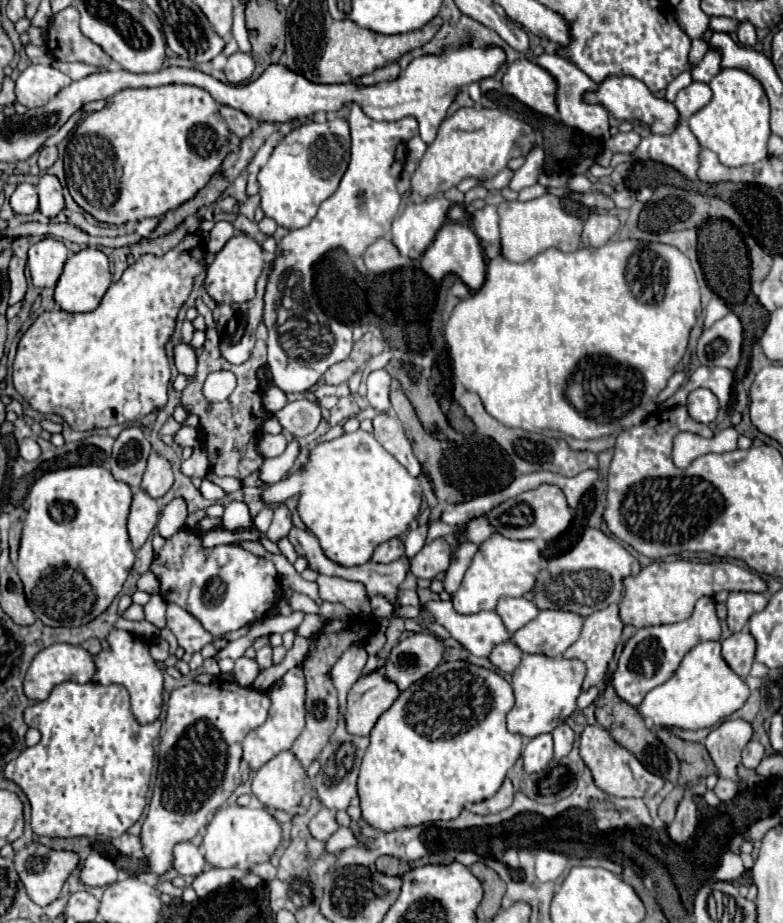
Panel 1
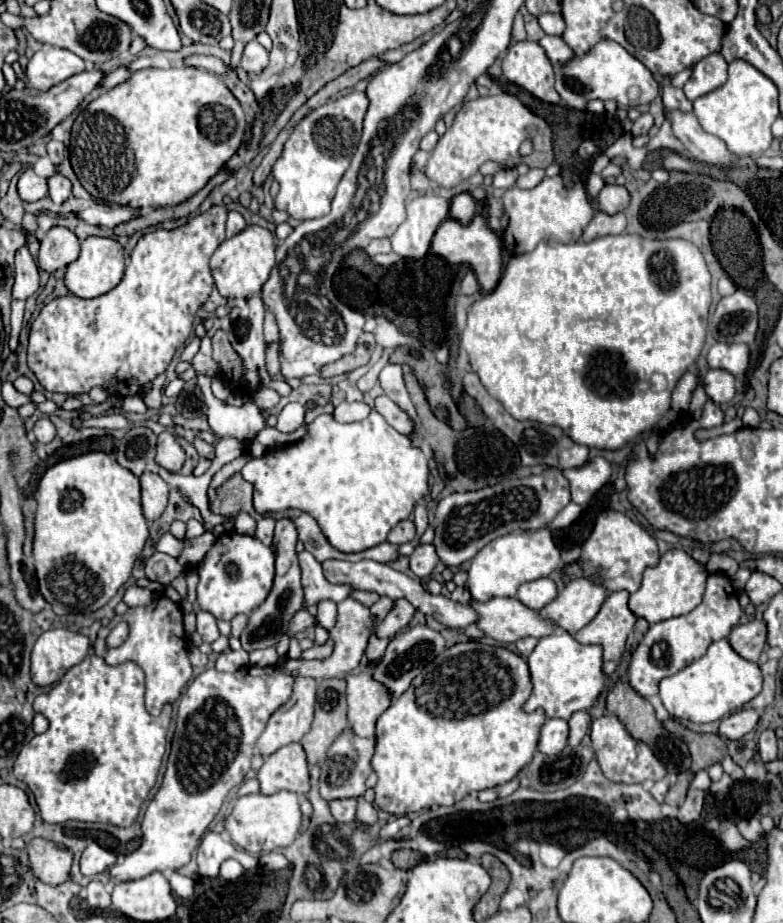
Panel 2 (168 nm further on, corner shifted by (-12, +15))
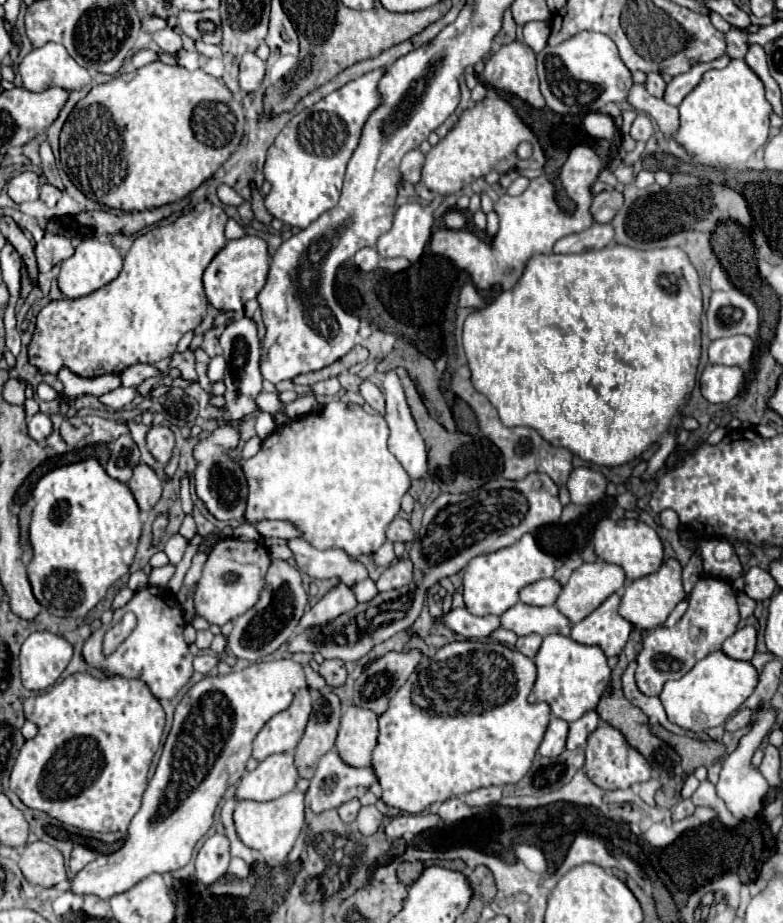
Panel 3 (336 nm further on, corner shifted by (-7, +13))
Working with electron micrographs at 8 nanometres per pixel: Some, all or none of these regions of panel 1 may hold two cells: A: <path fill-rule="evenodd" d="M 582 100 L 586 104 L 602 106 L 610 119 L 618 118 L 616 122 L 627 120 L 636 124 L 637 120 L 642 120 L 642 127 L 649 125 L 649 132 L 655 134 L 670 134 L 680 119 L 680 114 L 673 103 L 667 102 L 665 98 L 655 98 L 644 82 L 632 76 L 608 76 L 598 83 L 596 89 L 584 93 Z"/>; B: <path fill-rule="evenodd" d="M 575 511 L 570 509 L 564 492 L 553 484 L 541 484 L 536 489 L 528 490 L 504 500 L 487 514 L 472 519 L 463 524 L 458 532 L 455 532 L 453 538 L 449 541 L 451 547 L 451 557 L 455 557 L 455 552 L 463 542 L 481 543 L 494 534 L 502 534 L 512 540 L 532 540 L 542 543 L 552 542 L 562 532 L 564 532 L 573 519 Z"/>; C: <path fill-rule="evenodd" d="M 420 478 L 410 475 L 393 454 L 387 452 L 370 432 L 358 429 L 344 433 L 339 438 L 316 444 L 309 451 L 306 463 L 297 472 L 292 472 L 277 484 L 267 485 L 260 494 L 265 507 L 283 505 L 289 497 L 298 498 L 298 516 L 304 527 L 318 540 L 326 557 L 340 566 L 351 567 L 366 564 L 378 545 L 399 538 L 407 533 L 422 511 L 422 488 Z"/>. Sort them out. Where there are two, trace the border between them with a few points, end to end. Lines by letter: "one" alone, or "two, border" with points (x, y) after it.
A: one
B: one
C: one

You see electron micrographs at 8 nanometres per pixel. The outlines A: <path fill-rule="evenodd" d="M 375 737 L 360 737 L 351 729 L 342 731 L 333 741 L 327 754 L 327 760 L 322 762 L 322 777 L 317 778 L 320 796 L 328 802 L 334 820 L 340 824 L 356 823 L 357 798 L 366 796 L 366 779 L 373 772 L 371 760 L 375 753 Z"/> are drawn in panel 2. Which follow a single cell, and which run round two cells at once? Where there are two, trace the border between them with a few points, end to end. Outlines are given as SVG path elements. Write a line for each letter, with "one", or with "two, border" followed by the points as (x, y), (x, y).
A: two, border (356, 798), (333, 798), (328, 802)

